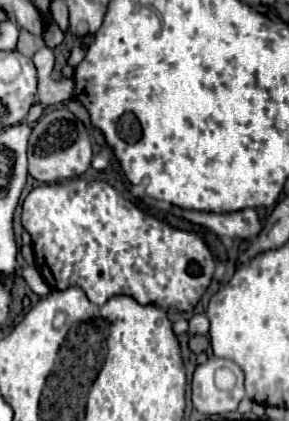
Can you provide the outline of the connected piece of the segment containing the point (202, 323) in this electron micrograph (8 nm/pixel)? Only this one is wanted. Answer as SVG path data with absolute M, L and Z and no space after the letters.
M202 313L202 315L194 315L194 317L190 319L188 335L196 335L196 333L206 335L206 333L208 333L208 329L210 329L210 321L208 321L208 317L206 317L204 313Z

